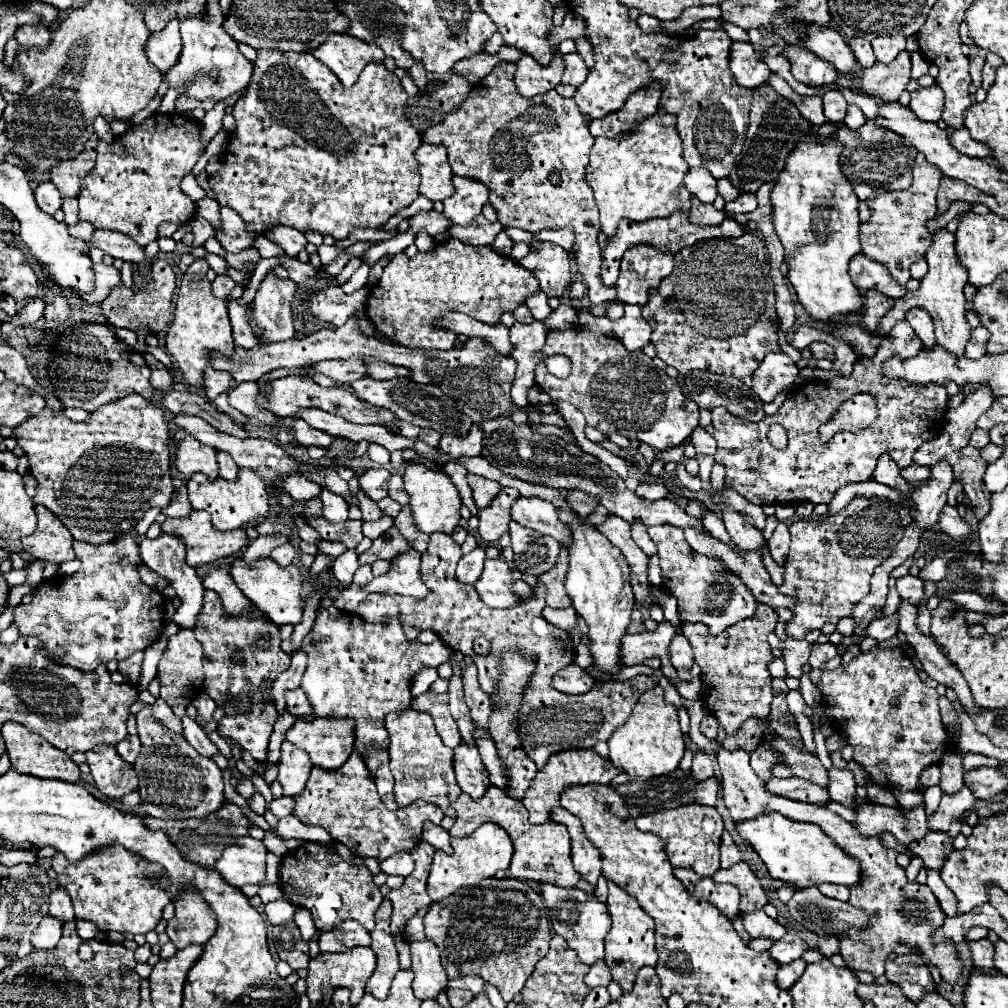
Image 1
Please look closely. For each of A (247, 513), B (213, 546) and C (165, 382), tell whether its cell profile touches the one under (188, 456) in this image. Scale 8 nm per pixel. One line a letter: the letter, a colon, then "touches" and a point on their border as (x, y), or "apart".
A: touches (203, 475)
B: apart
C: apart

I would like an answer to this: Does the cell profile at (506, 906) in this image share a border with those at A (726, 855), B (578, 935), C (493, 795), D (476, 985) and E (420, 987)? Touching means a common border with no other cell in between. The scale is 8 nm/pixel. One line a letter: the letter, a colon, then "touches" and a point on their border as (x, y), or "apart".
A: apart
B: touches (549, 911)
C: touches (520, 878)
D: touches (469, 975)
E: touches (439, 956)

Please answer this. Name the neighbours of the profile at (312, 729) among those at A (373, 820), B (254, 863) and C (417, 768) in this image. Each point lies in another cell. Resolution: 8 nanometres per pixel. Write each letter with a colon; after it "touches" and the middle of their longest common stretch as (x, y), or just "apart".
A: touches (336, 768)
B: apart
C: apart

